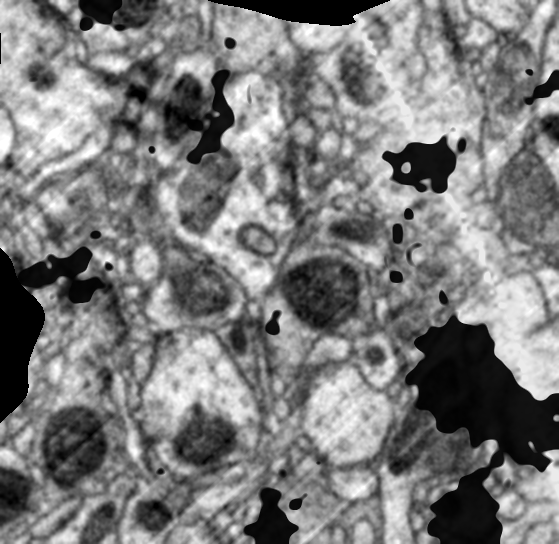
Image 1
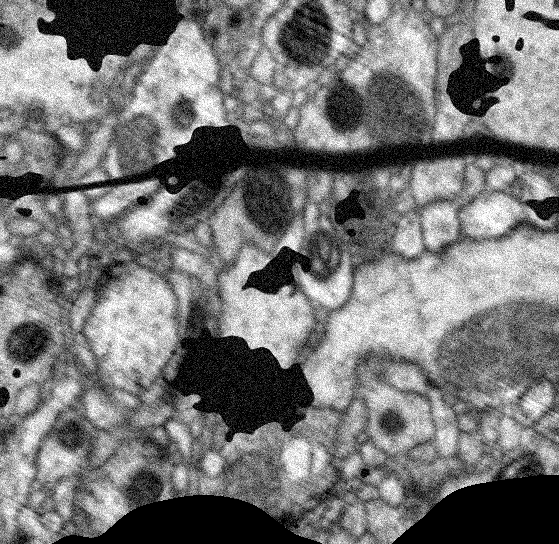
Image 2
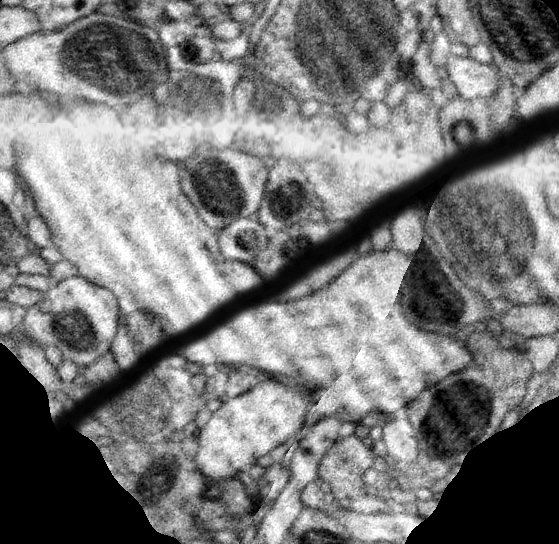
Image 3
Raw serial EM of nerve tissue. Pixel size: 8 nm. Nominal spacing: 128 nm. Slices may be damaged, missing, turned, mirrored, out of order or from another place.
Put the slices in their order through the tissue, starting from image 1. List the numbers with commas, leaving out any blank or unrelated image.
1, 2, 3

